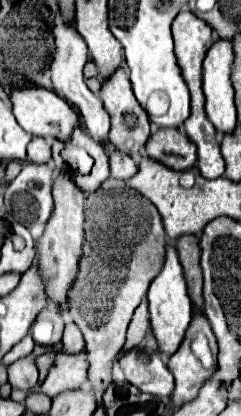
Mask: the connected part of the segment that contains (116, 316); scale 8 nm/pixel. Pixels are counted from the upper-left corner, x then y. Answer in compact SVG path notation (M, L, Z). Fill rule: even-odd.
M119 186L113 190L99 188L85 202L85 244L79 264L77 280L69 290L69 316L79 326L87 342L87 360L89 360L89 382L95 392L103 392L111 384L113 358L125 344L125 332L131 322L135 308L141 304L143 296L149 290L151 280L161 272L165 262L165 244L167 236L161 224L157 208L129 186Z

